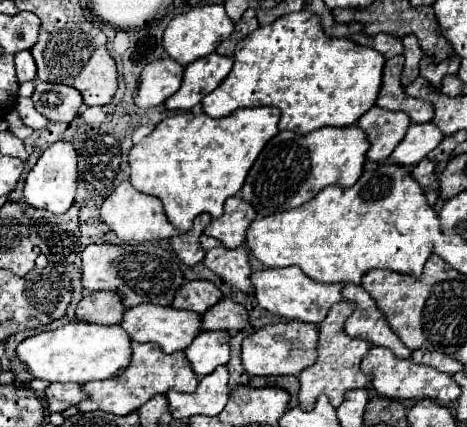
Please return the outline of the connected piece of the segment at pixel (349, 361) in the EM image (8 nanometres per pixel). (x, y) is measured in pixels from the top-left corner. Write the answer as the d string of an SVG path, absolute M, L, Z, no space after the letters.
M341 301L341 303L335 303L325 321L319 325L319 345L317 345L317 363L307 367L301 375L299 375L299 381L301 381L301 391L299 391L299 407L309 411L317 397L319 395L327 395L331 397L331 403L335 407L339 407L343 403L343 395L345 391L349 389L359 389L359 387L369 387L371 379L359 369L361 365L361 359L365 357L365 353L369 351L369 343L365 339L355 339L355 337L349 337L343 329L347 317L353 313L355 309L355 303L353 301Z

